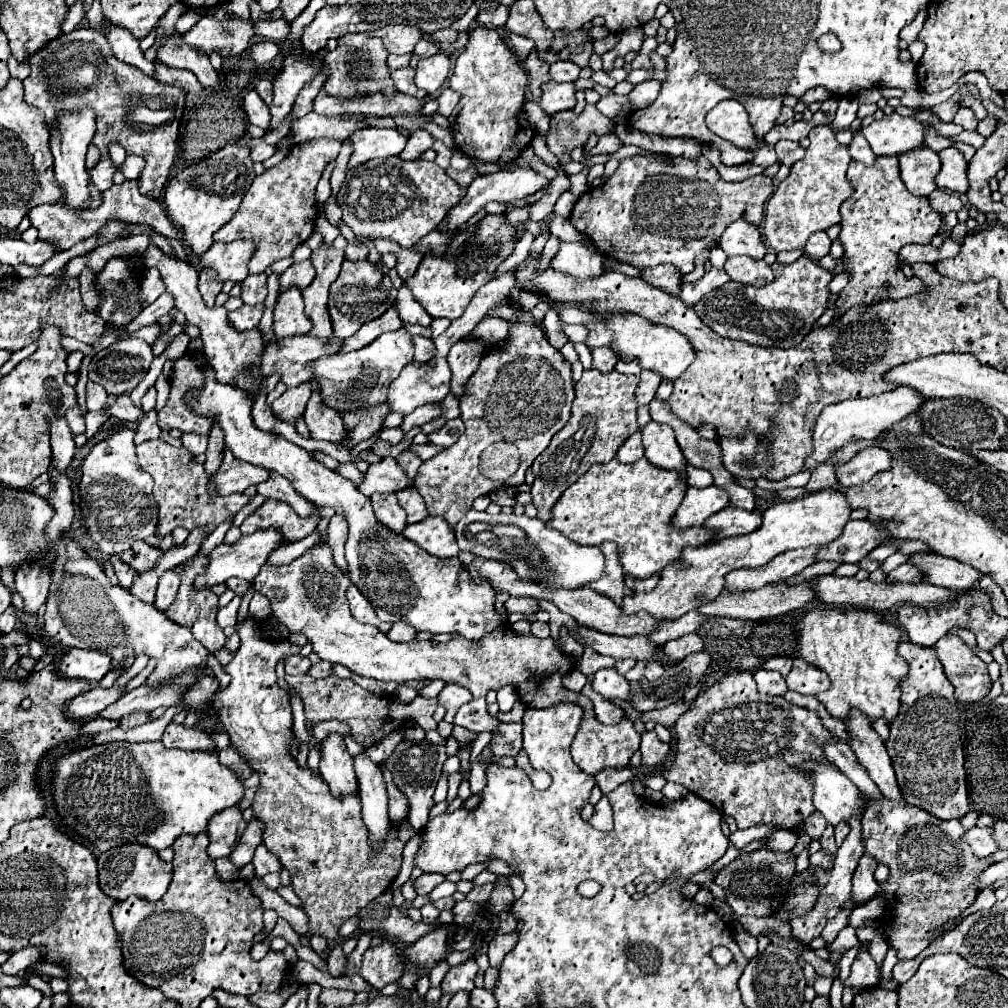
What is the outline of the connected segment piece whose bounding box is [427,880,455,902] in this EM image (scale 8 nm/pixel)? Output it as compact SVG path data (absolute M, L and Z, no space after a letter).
M441 882L433 892L429 892L427 896L429 896L429 900L431 902L435 902L435 900L439 900L439 898L443 898L443 896L451 896L455 892L455 884L453 882Z

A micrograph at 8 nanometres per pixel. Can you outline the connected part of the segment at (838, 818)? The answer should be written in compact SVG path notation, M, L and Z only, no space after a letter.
M807 764L813 770L813 804L829 826L847 822L865 812L863 794L857 786L831 764Z

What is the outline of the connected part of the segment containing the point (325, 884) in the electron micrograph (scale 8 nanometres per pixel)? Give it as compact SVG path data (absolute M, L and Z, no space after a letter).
M245 622L239 628L241 646L235 652L235 658L225 666L225 672L231 674L231 684L219 692L215 706L219 706L223 730L229 734L233 748L237 748L239 756L259 774L259 790L251 804L253 816L263 822L263 844L271 854L279 858L279 862L291 872L291 886L295 894L303 902L303 910L309 918L309 932L319 934L329 940L329 944L337 942L339 926L357 914L359 908L367 906L373 898L383 894L389 884L395 880L401 868L401 852L405 842L415 834L409 822L403 826L391 826L391 838L387 838L387 846L371 858L371 846L367 846L367 828L361 820L361 802L359 796L351 798L333 798L327 782L311 772L309 768L299 768L297 762L289 756L289 744L293 736L293 718L289 696L277 684L275 666L285 654L299 654L301 646L291 642L267 642L263 638L255 638L255 622Z

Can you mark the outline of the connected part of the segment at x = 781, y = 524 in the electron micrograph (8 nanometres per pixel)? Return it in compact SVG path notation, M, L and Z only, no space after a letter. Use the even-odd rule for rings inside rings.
M819 490L791 502L779 502L763 512L763 524L751 534L683 548L681 562L671 562L667 568L663 568L659 584L651 592L625 596L621 608L625 614L637 614L645 610L659 620L675 620L689 610L715 600L721 594L725 574L729 574L731 570L759 568L781 552L807 546L823 546L825 542L835 540L841 534L843 526L849 522L849 512L851 508L847 506L845 494L831 490Z

